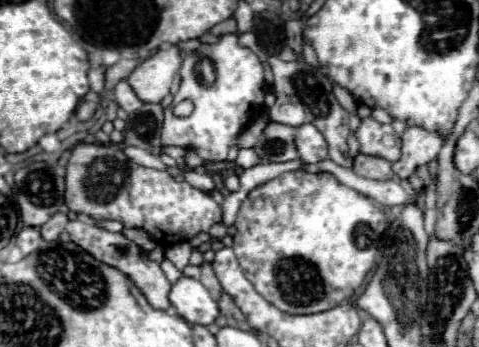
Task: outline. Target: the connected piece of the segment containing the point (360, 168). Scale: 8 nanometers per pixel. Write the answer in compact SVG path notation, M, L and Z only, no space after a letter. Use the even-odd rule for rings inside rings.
M357 154L353 162L353 172L363 178L373 178L373 180L391 180L395 178L395 172L391 168L391 162L375 156L365 156Z

